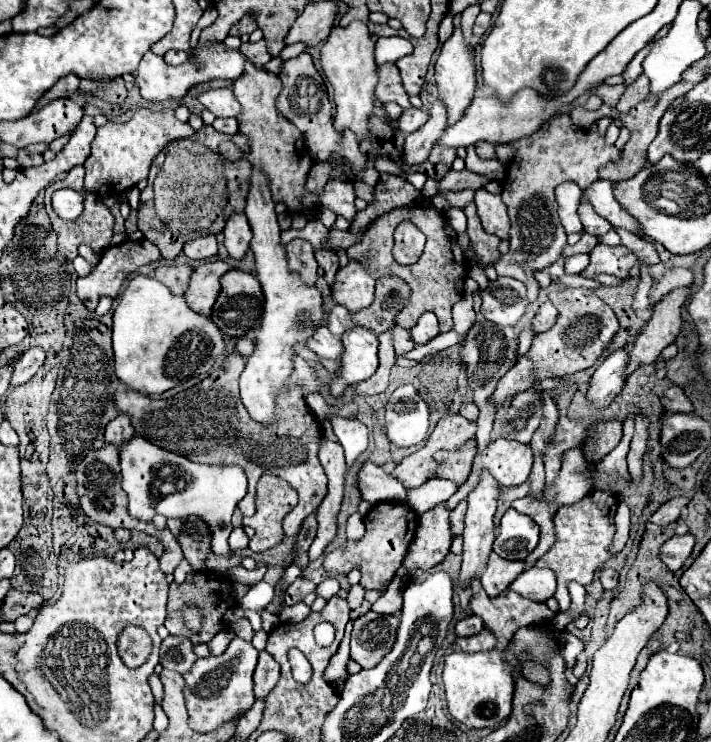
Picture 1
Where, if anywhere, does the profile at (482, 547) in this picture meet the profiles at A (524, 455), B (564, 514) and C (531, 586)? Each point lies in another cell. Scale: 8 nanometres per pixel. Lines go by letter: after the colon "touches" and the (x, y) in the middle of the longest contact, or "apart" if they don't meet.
A: touches (480, 479)
B: apart
C: apart

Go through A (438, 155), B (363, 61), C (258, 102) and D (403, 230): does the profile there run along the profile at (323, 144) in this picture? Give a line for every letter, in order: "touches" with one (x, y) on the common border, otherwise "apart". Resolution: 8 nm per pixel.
A: apart
B: touches (345, 132)
C: touches (291, 122)
D: apart

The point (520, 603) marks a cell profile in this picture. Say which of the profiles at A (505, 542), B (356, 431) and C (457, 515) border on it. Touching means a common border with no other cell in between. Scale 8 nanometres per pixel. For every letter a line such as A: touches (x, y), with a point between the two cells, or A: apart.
A: apart
B: apart
C: apart

